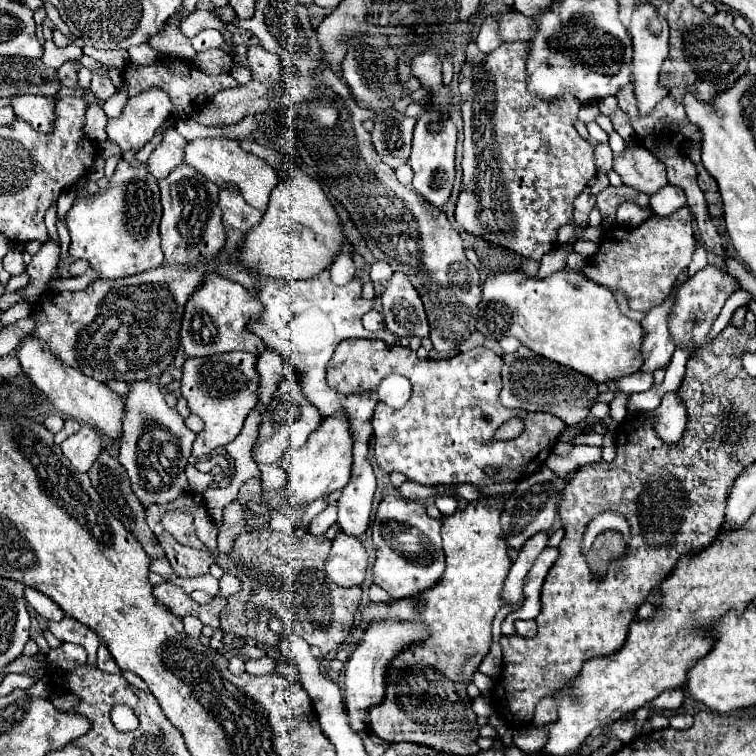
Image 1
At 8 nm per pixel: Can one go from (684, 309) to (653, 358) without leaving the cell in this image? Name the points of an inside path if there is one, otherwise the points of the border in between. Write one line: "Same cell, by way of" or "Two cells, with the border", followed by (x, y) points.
Two cells, with the border (676, 292), (675, 305), (674, 308), (671, 310), (671, 321), (669, 322), (669, 330), (671, 333), (671, 340), (675, 341), (675, 346), (677, 347)

